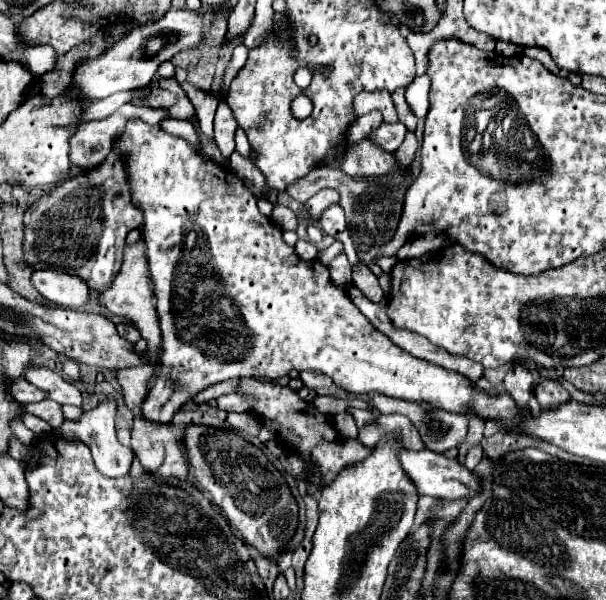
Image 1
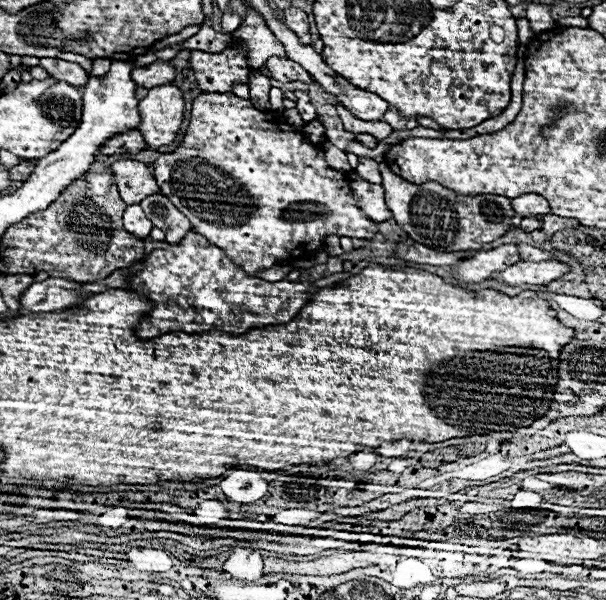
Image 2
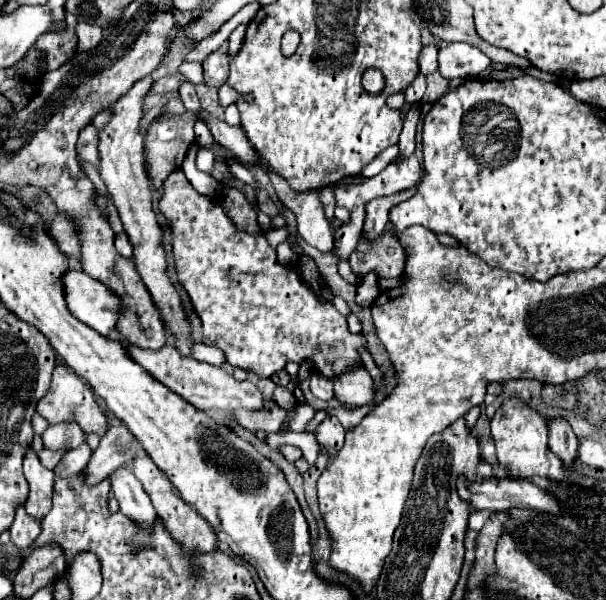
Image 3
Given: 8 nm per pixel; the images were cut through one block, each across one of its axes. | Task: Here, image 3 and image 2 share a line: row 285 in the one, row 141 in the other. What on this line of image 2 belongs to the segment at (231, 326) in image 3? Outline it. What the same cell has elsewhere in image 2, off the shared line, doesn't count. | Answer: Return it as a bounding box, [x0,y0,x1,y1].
[154,92,376,276]

